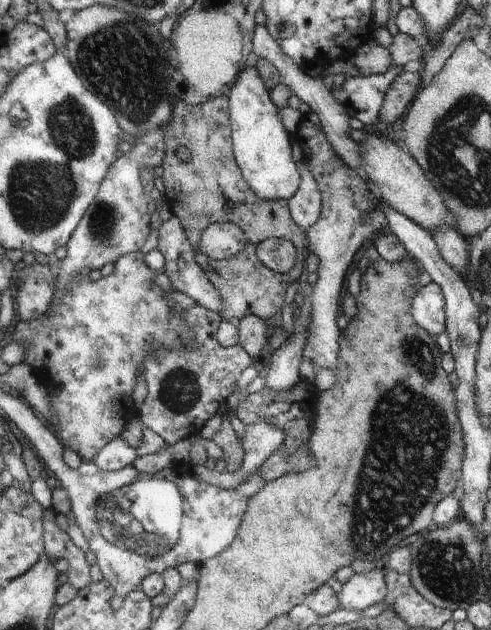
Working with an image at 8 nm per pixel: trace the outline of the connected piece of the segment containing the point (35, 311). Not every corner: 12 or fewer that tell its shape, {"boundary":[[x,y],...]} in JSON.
{"boundary":[[36,262],[17,273],[18,313],[45,316],[55,292],[49,265]]}

